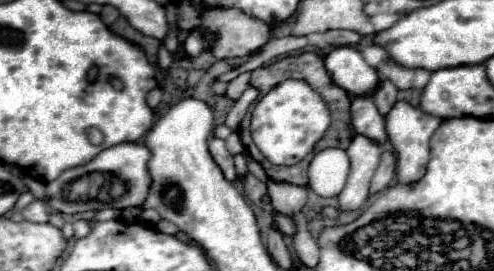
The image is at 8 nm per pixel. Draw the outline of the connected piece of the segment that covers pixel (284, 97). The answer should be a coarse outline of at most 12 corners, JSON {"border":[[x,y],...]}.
{"border":[[303,80],[271,88],[251,136],[271,164],[293,166],[331,126]]}

